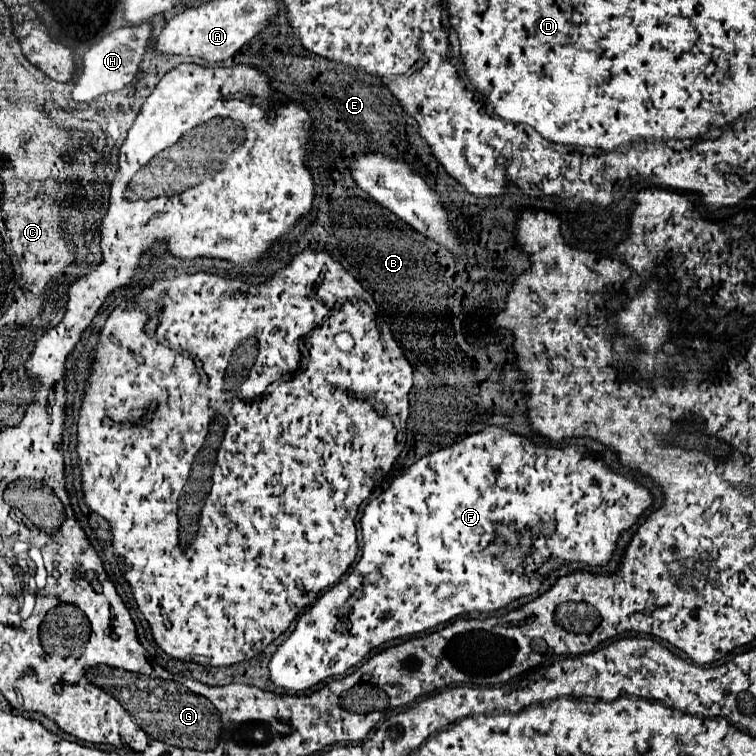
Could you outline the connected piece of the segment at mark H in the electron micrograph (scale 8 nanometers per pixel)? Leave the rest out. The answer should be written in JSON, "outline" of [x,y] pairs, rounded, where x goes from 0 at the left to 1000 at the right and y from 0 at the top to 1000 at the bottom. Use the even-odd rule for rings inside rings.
{"outline":[[[187,30],[181,36],[160,36],[160,38],[139,46],[128,60],[123,60],[110,73],[107,94],[99,104],[94,131],[112,136],[112,134],[126,131],[128,126],[136,126],[136,123],[144,123],[144,120],[157,120],[168,110],[173,110],[179,104],[184,83],[187,83],[187,78],[194,67],[197,44],[200,44],[200,36],[194,30]]]}

